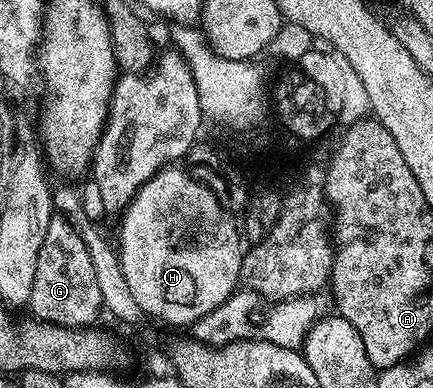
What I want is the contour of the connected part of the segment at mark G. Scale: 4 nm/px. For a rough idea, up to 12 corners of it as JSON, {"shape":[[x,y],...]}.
{"shape":[[55,217],[28,304],[39,323],[90,327],[104,308],[88,248]]}

